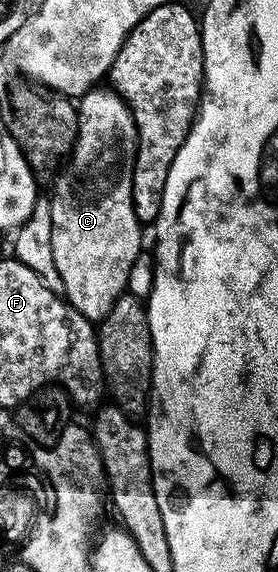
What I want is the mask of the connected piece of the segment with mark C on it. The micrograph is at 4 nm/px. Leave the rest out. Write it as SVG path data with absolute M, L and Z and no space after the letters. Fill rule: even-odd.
M94 88L86 94L80 95L77 107L77 135L73 141L73 148L64 159L63 165L56 171L57 179L53 182L53 194L48 195L51 204L51 256L55 256L55 268L59 272L59 280L63 280L63 297L69 305L77 309L82 316L90 320L105 318L111 310L111 304L127 290L127 276L131 274L131 264L135 264L135 256L143 253L141 246L142 223L138 222L133 207L133 165L137 159L137 125L129 105L119 97L112 88Z

